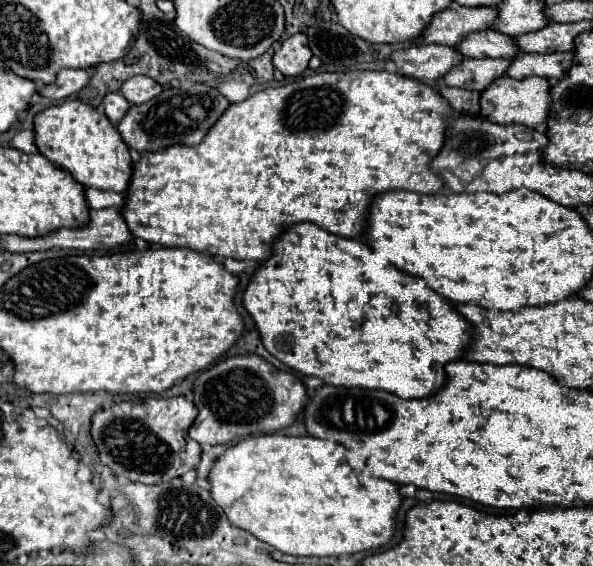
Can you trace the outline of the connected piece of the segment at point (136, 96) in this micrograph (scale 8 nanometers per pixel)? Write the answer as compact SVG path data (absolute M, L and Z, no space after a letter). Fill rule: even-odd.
M137 75L137 77L127 79L127 81L121 85L119 93L121 93L131 105L141 105L141 103L153 99L155 95L159 95L159 93L161 93L161 85L155 83L153 79L145 77L145 75Z

